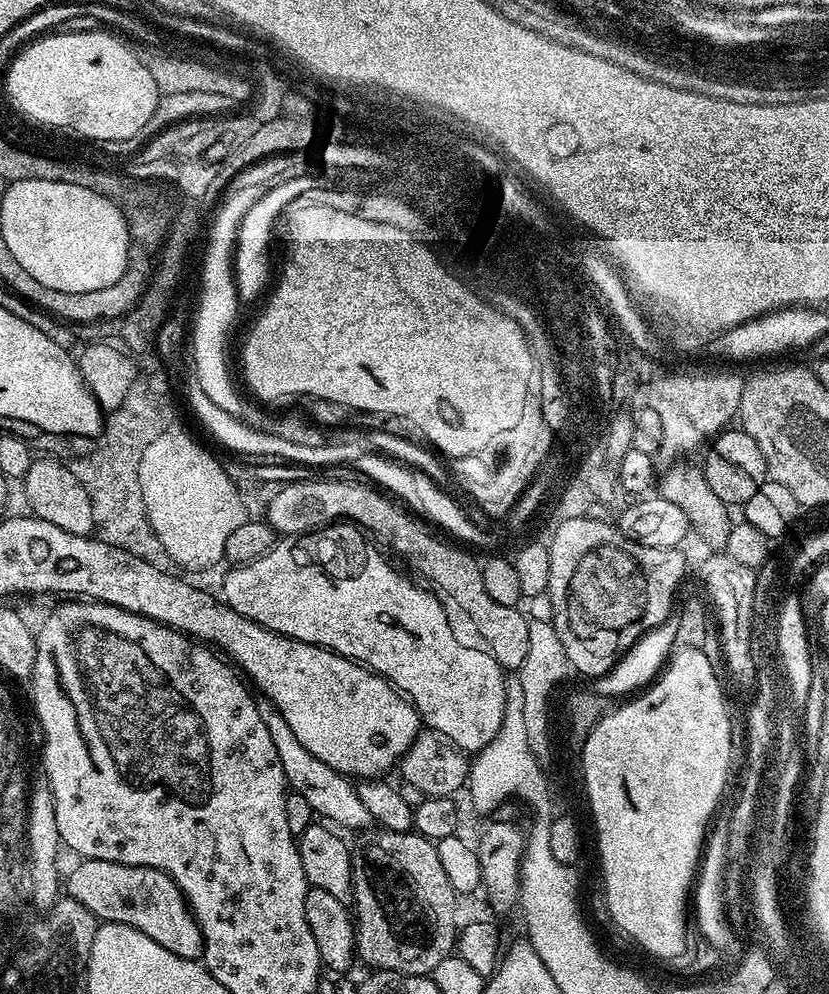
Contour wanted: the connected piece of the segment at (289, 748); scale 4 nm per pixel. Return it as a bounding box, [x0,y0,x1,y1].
[258,699,373,829]

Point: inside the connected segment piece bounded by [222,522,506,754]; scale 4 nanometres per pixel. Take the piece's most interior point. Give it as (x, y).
(346, 598)

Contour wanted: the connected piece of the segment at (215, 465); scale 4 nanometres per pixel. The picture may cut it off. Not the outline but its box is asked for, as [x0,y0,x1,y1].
[98,434,250,570]

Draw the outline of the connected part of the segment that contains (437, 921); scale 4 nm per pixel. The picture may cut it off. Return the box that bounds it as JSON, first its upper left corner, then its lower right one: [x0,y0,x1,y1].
[350,832,458,976]

